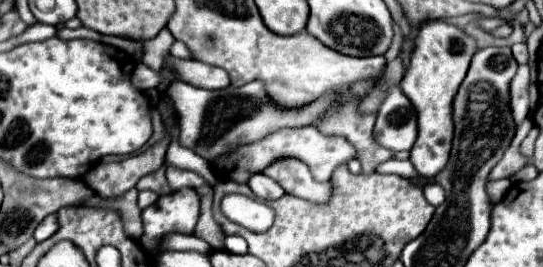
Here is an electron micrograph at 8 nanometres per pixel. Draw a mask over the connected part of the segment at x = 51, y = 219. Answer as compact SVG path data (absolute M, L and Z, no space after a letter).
M48 215L48 217L46 217L46 219L36 227L36 231L34 231L34 239L40 243L40 241L52 237L52 235L56 233L56 229L58 229L56 215Z

